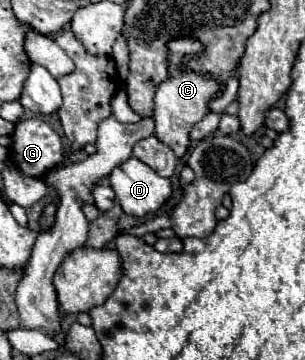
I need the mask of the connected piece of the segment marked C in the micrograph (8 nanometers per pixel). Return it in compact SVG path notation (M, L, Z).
M179 36L167 42L167 70L169 78L161 82L155 90L155 134L161 142L165 142L177 158L181 158L187 152L189 146L189 128L199 122L205 114L209 114L209 104L215 100L215 96L223 90L223 84L219 78L211 76L209 72L191 70L187 66L187 58L201 58L205 56L205 46L191 36Z

